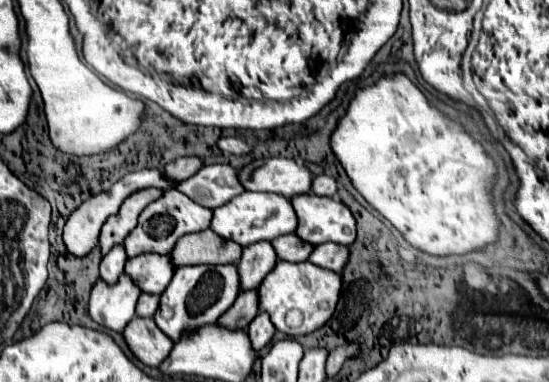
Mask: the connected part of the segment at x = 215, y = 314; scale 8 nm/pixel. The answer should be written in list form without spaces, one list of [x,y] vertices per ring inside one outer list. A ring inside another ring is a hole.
[[[235,264],[233,266],[181,266],[175,270],[169,288],[161,294],[161,304],[173,310],[173,318],[163,318],[161,312],[157,312],[153,318],[157,326],[177,342],[183,330],[217,322],[219,316],[223,316],[233,306],[239,292],[241,292],[241,280]]]

